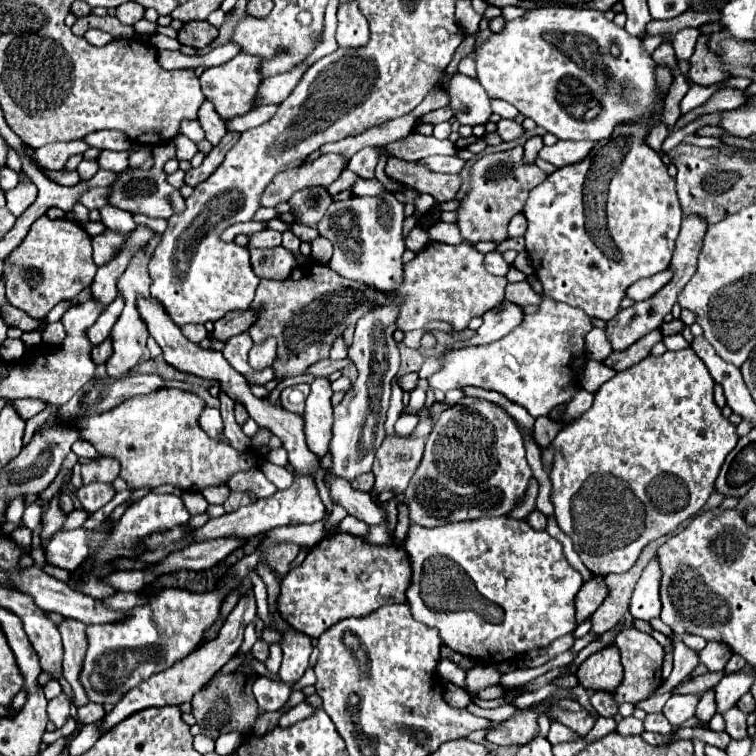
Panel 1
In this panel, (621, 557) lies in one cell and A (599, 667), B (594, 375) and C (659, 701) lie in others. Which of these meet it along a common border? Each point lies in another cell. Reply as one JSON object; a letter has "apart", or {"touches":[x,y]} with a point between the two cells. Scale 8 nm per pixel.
{"A":"apart","B":{"touches":[605,382]},"C":"apart"}

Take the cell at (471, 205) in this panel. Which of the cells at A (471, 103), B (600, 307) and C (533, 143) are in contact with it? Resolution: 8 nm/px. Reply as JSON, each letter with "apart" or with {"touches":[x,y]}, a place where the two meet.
{"A":"apart","B":{"touches":[531,189]},"C":{"touches":[525,157]}}

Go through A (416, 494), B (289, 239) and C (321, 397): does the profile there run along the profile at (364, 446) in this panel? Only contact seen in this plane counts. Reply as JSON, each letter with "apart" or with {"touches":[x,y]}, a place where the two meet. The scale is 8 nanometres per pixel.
{"A":"apart","B":"apart","C":{"touches":[331,427]}}

